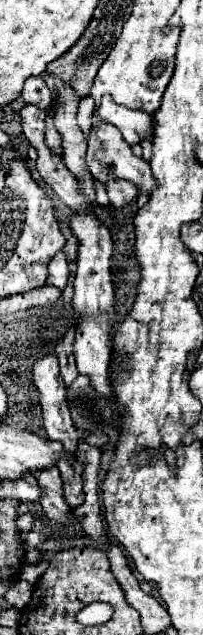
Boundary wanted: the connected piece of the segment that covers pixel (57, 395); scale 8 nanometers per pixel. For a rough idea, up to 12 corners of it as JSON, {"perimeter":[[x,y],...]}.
{"perimeter":[[55,354],[35,364],[49,440],[77,454],[79,430],[67,408]]}

